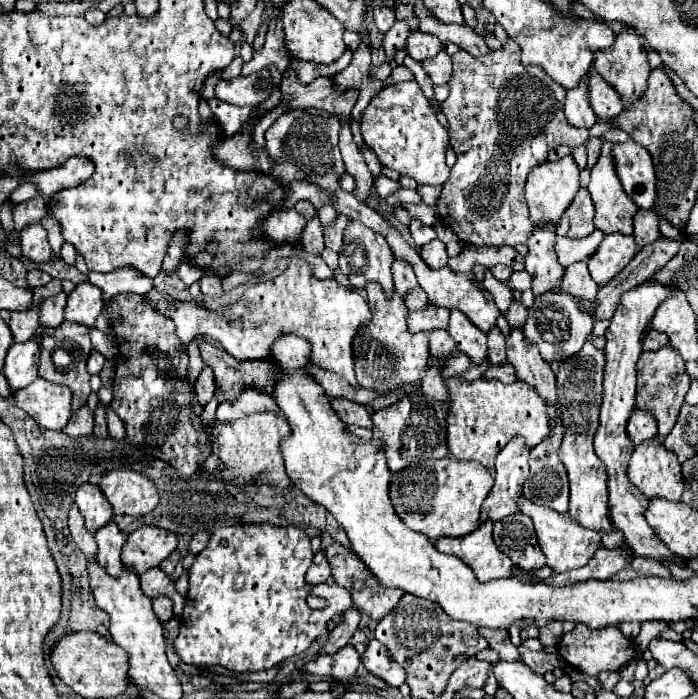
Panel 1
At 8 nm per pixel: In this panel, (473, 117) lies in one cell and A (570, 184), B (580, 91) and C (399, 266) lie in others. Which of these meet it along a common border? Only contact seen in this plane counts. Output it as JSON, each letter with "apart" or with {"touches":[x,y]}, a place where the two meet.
{"A":{"touches":[524,191]},"B":{"touches":[565,114]},"C":"apart"}

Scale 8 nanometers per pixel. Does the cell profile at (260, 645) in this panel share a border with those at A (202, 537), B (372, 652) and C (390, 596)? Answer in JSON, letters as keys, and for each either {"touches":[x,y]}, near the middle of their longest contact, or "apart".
{"A":{"touches":[205,546]},"B":"apart","C":{"touches":[346,590]}}

